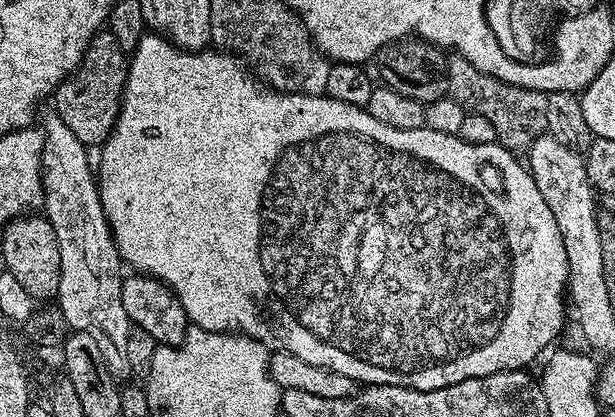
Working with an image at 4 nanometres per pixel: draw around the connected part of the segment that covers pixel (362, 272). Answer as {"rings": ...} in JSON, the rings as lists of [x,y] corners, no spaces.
{"rings":[[[151,31],[137,43],[130,54],[127,66],[127,82],[123,92],[123,102],[117,123],[107,140],[98,150],[97,180],[101,207],[107,216],[107,225],[115,239],[115,246],[120,258],[132,270],[148,277],[156,277],[163,281],[175,293],[176,299],[187,313],[187,320],[192,326],[214,333],[229,333],[238,330],[244,337],[254,337],[263,342],[268,351],[282,351],[289,355],[297,355],[297,359],[305,359],[305,363],[313,363],[325,367],[329,371],[337,371],[337,375],[349,375],[356,383],[368,385],[396,385],[406,389],[440,389],[461,383],[470,377],[484,377],[500,373],[506,369],[523,369],[527,364],[558,335],[563,329],[563,305],[565,309],[565,294],[567,291],[567,260],[565,259],[565,243],[561,243],[561,231],[557,231],[557,219],[553,219],[553,211],[541,199],[541,191],[537,191],[537,183],[533,183],[531,171],[516,154],[510,153],[506,147],[498,143],[494,145],[474,145],[465,143],[453,135],[441,135],[441,131],[429,128],[413,131],[397,131],[397,127],[385,127],[378,119],[373,119],[366,109],[349,107],[349,103],[341,103],[326,95],[314,97],[308,93],[285,93],[268,87],[262,80],[256,79],[249,72],[248,66],[238,56],[227,51],[216,51],[208,47],[198,51],[178,49],[166,37]]]}

